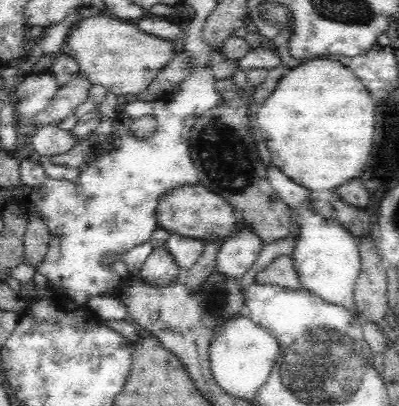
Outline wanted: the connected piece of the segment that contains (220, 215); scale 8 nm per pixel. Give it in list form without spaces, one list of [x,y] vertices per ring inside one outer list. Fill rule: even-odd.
[[[187,185],[166,194],[157,207],[157,222],[159,228],[169,234],[199,239],[210,243],[218,241],[224,243],[230,236],[241,232],[242,228],[251,228],[245,220],[239,220],[235,208],[218,194],[210,192],[201,185]]]

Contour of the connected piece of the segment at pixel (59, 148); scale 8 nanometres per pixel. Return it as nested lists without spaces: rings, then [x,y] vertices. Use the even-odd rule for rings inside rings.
[[[57,126],[33,128],[28,137],[32,150],[41,157],[71,152],[78,145],[71,131],[59,129]]]

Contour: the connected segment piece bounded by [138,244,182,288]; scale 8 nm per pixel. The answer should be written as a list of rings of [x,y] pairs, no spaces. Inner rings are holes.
[[[166,244],[156,248],[140,269],[138,278],[153,284],[158,288],[174,284],[174,280],[181,278],[182,273],[174,258],[166,251]]]

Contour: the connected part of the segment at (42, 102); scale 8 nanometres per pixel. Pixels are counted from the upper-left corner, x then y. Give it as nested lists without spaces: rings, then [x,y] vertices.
[[[33,72],[24,75],[12,90],[16,116],[32,118],[42,112],[54,98],[60,85],[54,73]]]

